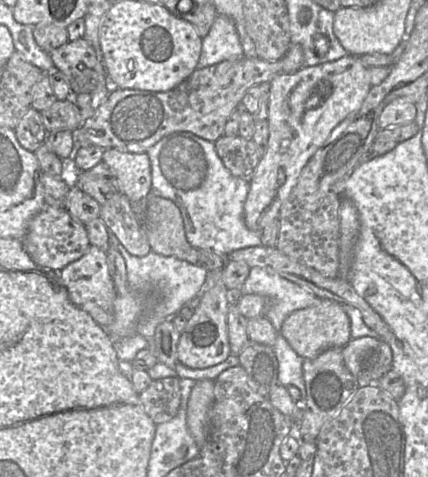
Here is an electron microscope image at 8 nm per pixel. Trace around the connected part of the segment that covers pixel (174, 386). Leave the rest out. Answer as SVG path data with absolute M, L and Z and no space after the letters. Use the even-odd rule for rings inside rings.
M178 377L156 379L139 394L145 413L156 425L170 422L177 415L181 404L179 381Z

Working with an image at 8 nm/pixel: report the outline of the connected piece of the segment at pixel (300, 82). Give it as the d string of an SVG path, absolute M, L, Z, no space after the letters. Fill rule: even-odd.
M350 54L335 61L302 67L294 73L281 73L270 82L266 119L269 138L249 181L244 203L244 221L248 229L262 231L278 217L310 158L326 142L333 129L360 108L372 87L367 69L358 56Z

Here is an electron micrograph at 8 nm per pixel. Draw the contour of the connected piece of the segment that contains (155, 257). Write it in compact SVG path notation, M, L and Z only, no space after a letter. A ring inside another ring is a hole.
M110 230L109 243L118 248L124 257L129 289L145 302L145 314L137 323L136 334L147 339L149 349L150 340L160 322L172 318L189 302L191 310L195 311L201 300L202 287L208 271L200 265L191 264L175 256L163 256L152 251L145 256L133 256L120 245Z

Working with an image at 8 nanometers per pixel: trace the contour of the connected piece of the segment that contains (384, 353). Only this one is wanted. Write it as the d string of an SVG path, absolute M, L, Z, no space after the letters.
M378 338L351 339L342 347L343 361L360 387L377 384L392 369L390 345Z

